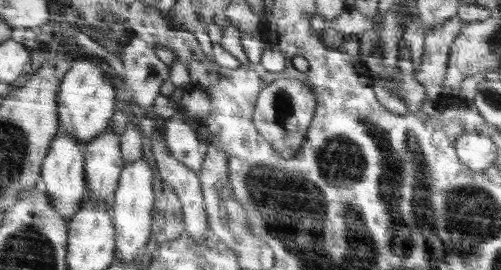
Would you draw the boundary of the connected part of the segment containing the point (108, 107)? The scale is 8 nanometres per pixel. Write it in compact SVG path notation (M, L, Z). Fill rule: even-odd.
M79 52L71 68L65 73L58 96L58 120L60 126L71 136L77 137L82 144L92 141L107 128L111 116L115 112L115 90L113 80L103 74L103 70L95 64L93 58Z

